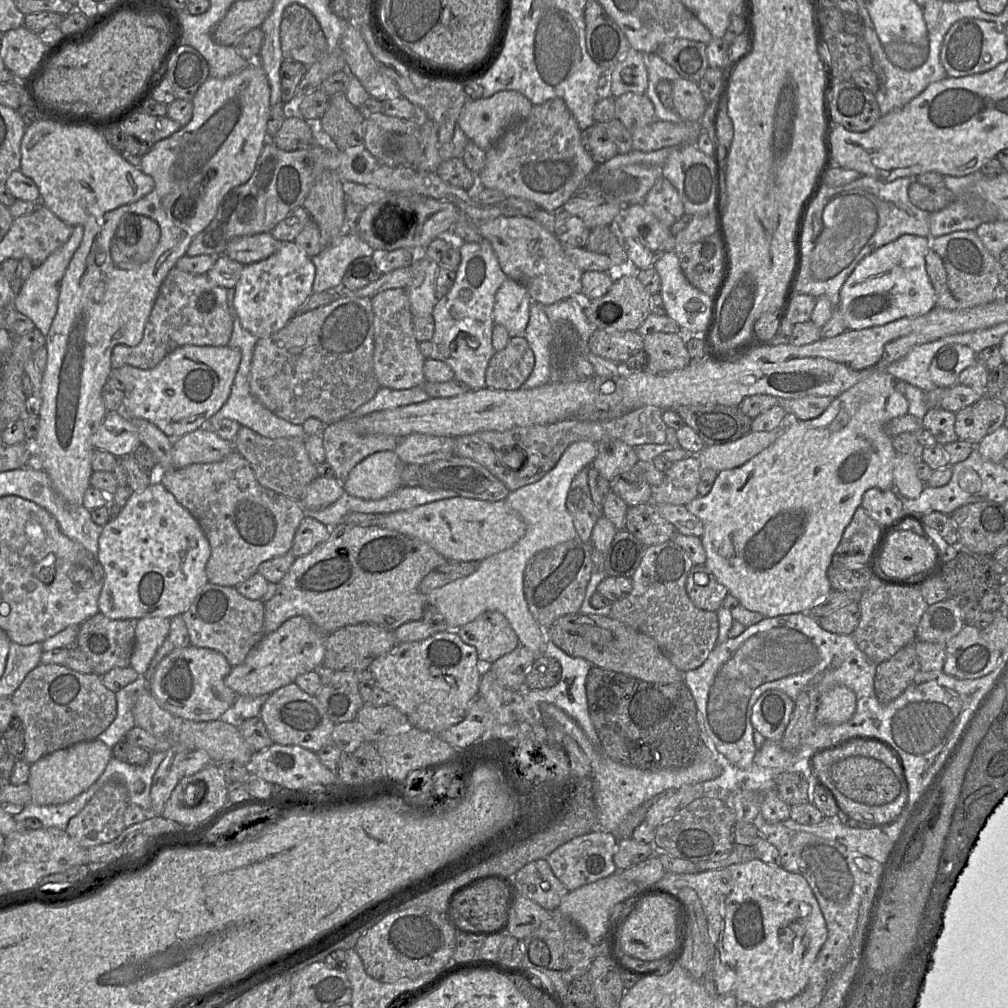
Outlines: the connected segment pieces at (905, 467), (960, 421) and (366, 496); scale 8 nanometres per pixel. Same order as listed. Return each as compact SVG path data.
M898 454L895 459L894 488L908 499L918 498L926 485L917 476L916 460L915 454Z
M987 397L955 413L958 438L976 447L984 437L1004 424L1006 405Z
M394 451L377 452L357 464L343 483L345 493L364 500L379 500L403 486L401 473L405 464Z

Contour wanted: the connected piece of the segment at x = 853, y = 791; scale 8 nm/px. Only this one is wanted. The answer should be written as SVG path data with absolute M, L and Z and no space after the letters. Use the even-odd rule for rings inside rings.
M849 756L832 765L836 788L847 798L868 805L883 805L899 794L900 783L883 762L864 756Z

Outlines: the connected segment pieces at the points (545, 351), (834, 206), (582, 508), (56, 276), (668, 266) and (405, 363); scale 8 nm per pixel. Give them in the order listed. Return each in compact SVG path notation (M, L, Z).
M541 306L541 310L534 310L531 308L532 313L529 315L527 327L522 335L524 337L531 350L534 353L535 364L532 373L529 378L524 382L520 389L531 389L543 386L550 382L550 345L552 341L552 325L547 318L544 311L544 306Z
M861 176L842 186L824 186L805 220L797 293L826 297L837 307L843 284L864 257L902 235L929 237L931 213L913 205L908 196L914 178L882 182Z
M589 468L582 469L573 479L566 506L572 516L577 537L583 542L590 542L594 525L599 519L589 489Z
M74 226L69 240L39 266L34 267L15 295L16 310L32 320L36 328L46 337L57 312L60 282L68 264L79 247L83 237L83 226Z
M668 252L664 254L656 261L653 267L656 269L661 280L660 294L667 315L675 320L681 329L688 330L692 333L700 333L701 335L710 321L712 298L688 281L681 269L677 253Z
M404 288L380 292L371 298L374 314L373 368L380 387L406 390L421 387L425 382L423 367L425 358L418 348L412 327L411 307Z

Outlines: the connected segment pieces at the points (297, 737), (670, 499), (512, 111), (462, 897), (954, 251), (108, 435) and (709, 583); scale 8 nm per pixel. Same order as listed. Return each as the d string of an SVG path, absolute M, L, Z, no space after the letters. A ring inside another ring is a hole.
M295 682L270 694L260 710L259 718L263 721L273 743L284 746L296 745L314 753L331 742L332 732L336 726L327 716L317 697L301 690Z
M697 457L673 462L664 472L659 486L652 488L652 502L657 505L686 505L698 497L698 483L702 465Z
M503 90L488 98L477 100L467 99L457 120L469 141L475 143L483 150L492 146L510 127L526 119L533 108L532 102L518 91Z
M499 876L481 878L458 890L452 897L448 912L452 925L463 933L490 933L501 928L505 921L508 889Z
M962 230L941 235L932 239L925 257L926 271L933 285L936 307L957 311L985 305L995 300L994 290L999 285L998 259L983 245L975 230Z
M107 412L97 431L91 436L95 449L107 451L117 458L131 456L142 443L136 428L123 412Z
M693 564L687 577L686 591L697 608L715 612L728 594L727 588L716 580L704 564Z

